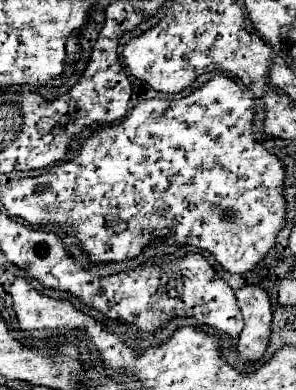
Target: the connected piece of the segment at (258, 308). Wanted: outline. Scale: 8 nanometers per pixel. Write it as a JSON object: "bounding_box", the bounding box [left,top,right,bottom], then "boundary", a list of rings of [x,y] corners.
{"bounding_box":[235,286,273,364],"boundary":[[[243,286],[235,292],[235,298],[245,320],[245,328],[237,344],[237,354],[243,362],[253,364],[263,358],[269,346],[273,318],[269,294],[261,286]]]}

